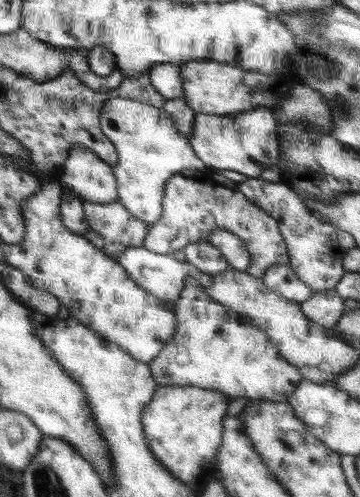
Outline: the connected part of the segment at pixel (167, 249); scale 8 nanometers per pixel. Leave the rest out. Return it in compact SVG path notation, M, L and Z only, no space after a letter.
M184 169L169 178L160 218L149 226L142 246L158 254L170 254L188 244L206 241L210 231L216 229L228 230L242 239L252 261L245 271L254 278L262 278L272 264L290 262L288 245L276 220L240 191L218 184L207 170Z

